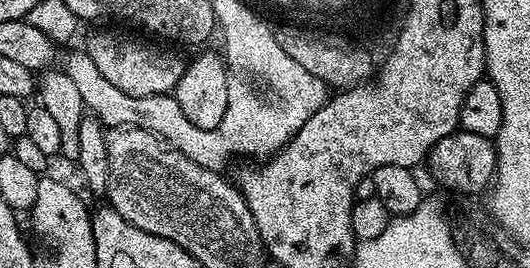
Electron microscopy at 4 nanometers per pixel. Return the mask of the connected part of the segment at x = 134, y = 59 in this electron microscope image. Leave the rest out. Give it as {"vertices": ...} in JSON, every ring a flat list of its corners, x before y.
{"vertices":[[94,32,87,38,84,50,96,62,96,70,120,86,126,94,133,96,165,96,173,93,184,74,186,64,178,56,169,56,166,52,157,52,146,44,137,44,126,36,117,36,114,32]]}

